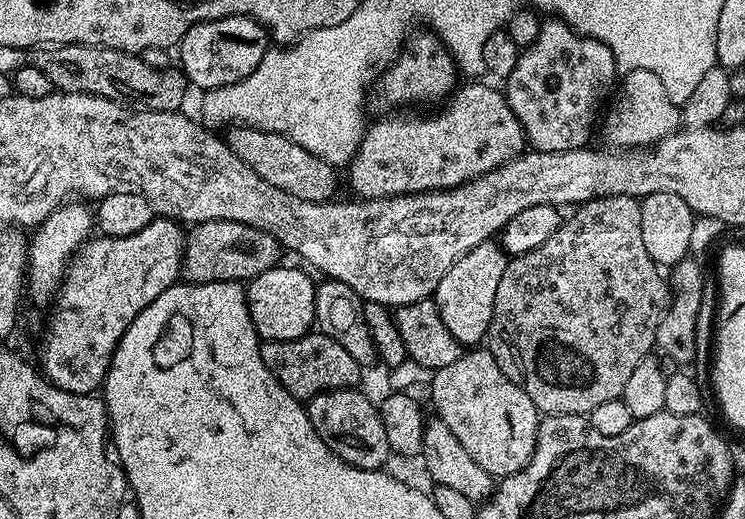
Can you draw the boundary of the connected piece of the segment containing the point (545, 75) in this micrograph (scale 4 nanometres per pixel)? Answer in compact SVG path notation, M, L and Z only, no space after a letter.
M548 18L541 23L538 38L530 47L521 51L518 66L514 66L512 73L507 76L506 84L508 84L506 95L510 110L514 110L521 126L524 127L527 143L535 151L578 150L591 141L588 139L592 136L592 127L595 124L597 127L598 117L617 87L618 69L610 46L606 46L601 40L576 32L565 20Z

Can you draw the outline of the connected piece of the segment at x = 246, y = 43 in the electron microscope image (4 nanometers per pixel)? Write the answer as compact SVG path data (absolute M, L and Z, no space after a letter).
M227 16L190 26L190 30L186 30L178 45L178 64L188 77L189 85L196 87L197 84L204 88L200 90L211 90L249 76L258 66L258 62L262 62L269 47L270 40L266 29L256 20L251 20L248 16Z

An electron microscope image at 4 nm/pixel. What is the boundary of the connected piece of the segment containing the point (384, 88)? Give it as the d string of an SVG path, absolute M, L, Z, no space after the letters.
M420 30L400 49L399 56L389 68L383 69L374 88L377 96L388 110L400 110L403 104L436 104L445 99L440 84L444 84L454 73L454 64L441 39L431 30Z

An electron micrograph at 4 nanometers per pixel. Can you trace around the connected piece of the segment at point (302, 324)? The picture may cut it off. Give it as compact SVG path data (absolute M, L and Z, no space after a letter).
M277 266L247 281L246 295L250 318L261 341L297 340L313 331L316 323L315 294L317 281L312 281L300 268Z

